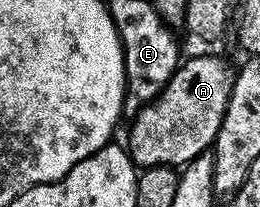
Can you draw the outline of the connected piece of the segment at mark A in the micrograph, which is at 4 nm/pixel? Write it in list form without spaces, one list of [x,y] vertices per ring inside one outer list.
[[[199,54],[196,58],[184,61],[165,84],[158,96],[143,106],[130,119],[131,131],[127,134],[125,149],[134,160],[136,167],[169,166],[182,168],[197,156],[208,153],[215,145],[217,132],[221,132],[221,122],[225,120],[225,112],[235,83],[235,70],[223,58],[214,58],[211,54]]]

